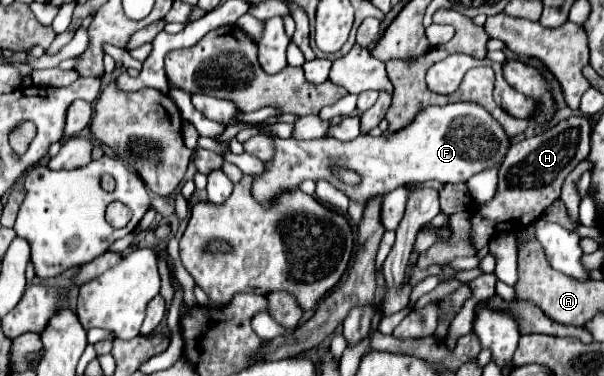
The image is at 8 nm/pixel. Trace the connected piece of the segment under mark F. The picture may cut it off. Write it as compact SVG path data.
M451 102L445 106L425 106L415 118L397 132L373 136L357 136L355 140L341 142L337 138L297 140L293 136L279 138L267 136L273 142L273 158L265 162L265 170L253 176L253 198L271 208L283 192L297 190L303 180L331 180L329 166L341 164L361 174L361 184L351 188L339 184L351 202L367 204L373 198L383 198L403 184L419 184L437 180L441 184L467 182L471 176L503 162L509 146L509 136L503 126L477 102Z

